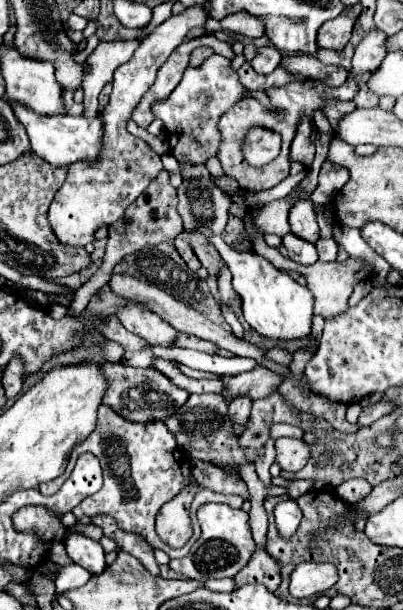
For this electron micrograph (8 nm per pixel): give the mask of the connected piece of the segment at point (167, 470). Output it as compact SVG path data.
M100 404L94 432L70 454L70 462L66 466L68 474L72 472L74 462L82 452L92 452L100 460L104 486L94 496L88 496L84 502L80 502L72 514L76 518L108 514L118 522L118 526L124 532L134 532L142 536L152 548L164 550L170 558L184 558L200 534L194 534L188 540L188 544L178 550L170 548L162 540L154 540L154 518L158 510L162 508L164 502L170 502L192 482L190 460L178 448L172 432L160 420L144 424L130 422L120 414L116 414L110 406Z

